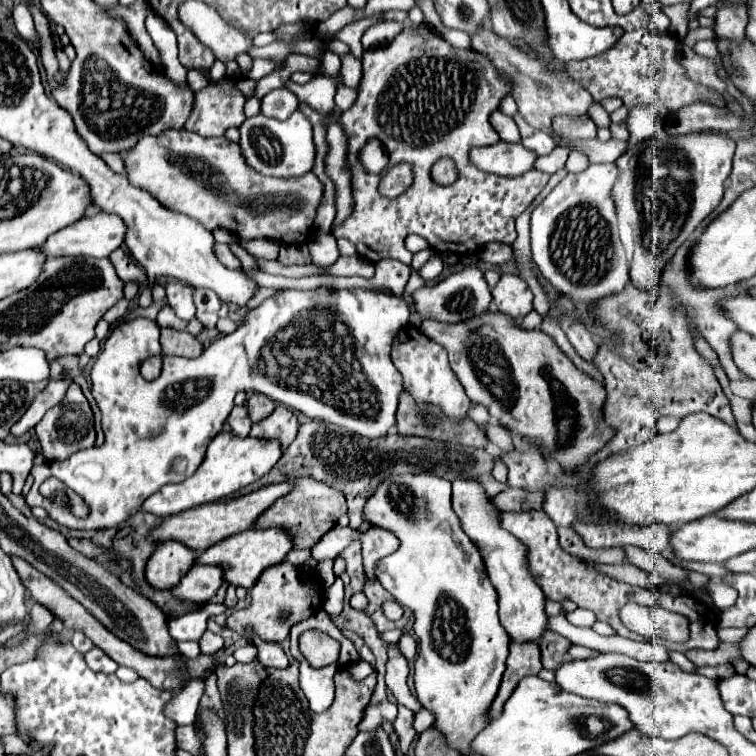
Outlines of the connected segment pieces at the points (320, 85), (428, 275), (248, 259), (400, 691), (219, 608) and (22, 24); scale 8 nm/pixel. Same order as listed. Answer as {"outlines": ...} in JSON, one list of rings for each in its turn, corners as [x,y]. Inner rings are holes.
{"outlines":[[[[340,73],[336,77],[330,75],[316,75],[312,77],[306,85],[298,85],[294,81],[286,81],[286,87],[296,93],[296,97],[304,103],[308,103],[310,107],[316,107],[318,111],[334,111],[334,95],[338,85],[342,85],[342,77]]],[[[436,255],[436,257],[430,257],[430,259],[424,263],[424,267],[420,269],[420,275],[424,275],[426,281],[434,281],[434,279],[438,279],[438,277],[442,275],[442,271],[444,271],[442,257]]],[[[232,245],[230,247],[232,251],[234,251],[234,255],[242,261],[242,269],[244,271],[260,271],[260,267],[258,267],[258,263],[256,263],[256,259],[252,257],[252,255],[248,255],[242,247],[238,247],[238,245]]],[[[402,655],[388,659],[388,663],[386,663],[386,685],[388,685],[388,689],[394,693],[394,697],[400,705],[418,713],[422,709],[422,705],[416,701],[416,697],[412,697],[412,693],[406,685],[406,677],[408,677],[408,661]]],[[[208,603],[208,605],[204,605],[196,613],[186,613],[182,617],[174,617],[174,619],[168,621],[170,635],[176,641],[198,641],[202,637],[202,633],[206,631],[208,617],[210,615],[218,615],[218,613],[224,613],[224,611],[226,611],[224,605]]],[[[18,3],[14,7],[14,23],[16,23],[16,29],[20,33],[20,37],[24,41],[28,41],[32,47],[38,47],[40,45],[40,39],[38,39],[38,33],[36,33],[36,27],[34,27],[34,21],[32,21],[32,15],[28,11],[28,7],[24,3]]]]}

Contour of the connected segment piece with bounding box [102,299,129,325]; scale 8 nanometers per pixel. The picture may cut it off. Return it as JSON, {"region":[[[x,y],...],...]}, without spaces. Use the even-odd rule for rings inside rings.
{"region":[[[121,299],[111,307],[102,317],[110,325],[115,325],[120,318],[122,318],[128,310],[129,301],[126,299]]]}

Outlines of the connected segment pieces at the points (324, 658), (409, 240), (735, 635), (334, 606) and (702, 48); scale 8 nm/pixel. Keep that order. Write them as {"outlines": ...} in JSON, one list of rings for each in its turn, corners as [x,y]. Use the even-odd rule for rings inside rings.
{"outlines":[[[[306,631],[299,638],[299,649],[312,667],[326,667],[338,659],[340,643],[320,631]]],[[[408,235],[408,237],[406,237],[406,249],[412,251],[412,253],[418,253],[418,251],[422,251],[422,249],[428,249],[428,241],[424,241],[424,239],[418,237],[418,235]]],[[[724,629],[724,631],[718,631],[718,637],[720,641],[728,641],[728,643],[740,643],[742,637],[748,633],[748,629]]],[[[336,579],[336,583],[324,595],[324,611],[328,615],[340,615],[342,601],[344,601],[344,583]]],[[[698,41],[698,43],[696,43],[696,47],[694,47],[694,51],[696,51],[698,55],[710,57],[710,59],[718,57],[718,49],[716,49],[716,45],[714,45],[712,41]]]]}

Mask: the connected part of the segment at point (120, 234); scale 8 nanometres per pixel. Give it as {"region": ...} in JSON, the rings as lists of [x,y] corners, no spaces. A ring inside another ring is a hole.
{"region":[[[96,213],[90,217],[84,217],[64,229],[60,229],[58,233],[54,233],[52,237],[48,237],[48,241],[40,247],[44,251],[44,255],[48,257],[60,257],[60,255],[86,255],[86,257],[108,257],[112,251],[116,251],[126,235],[126,225],[118,215],[110,215],[110,213]]]}

